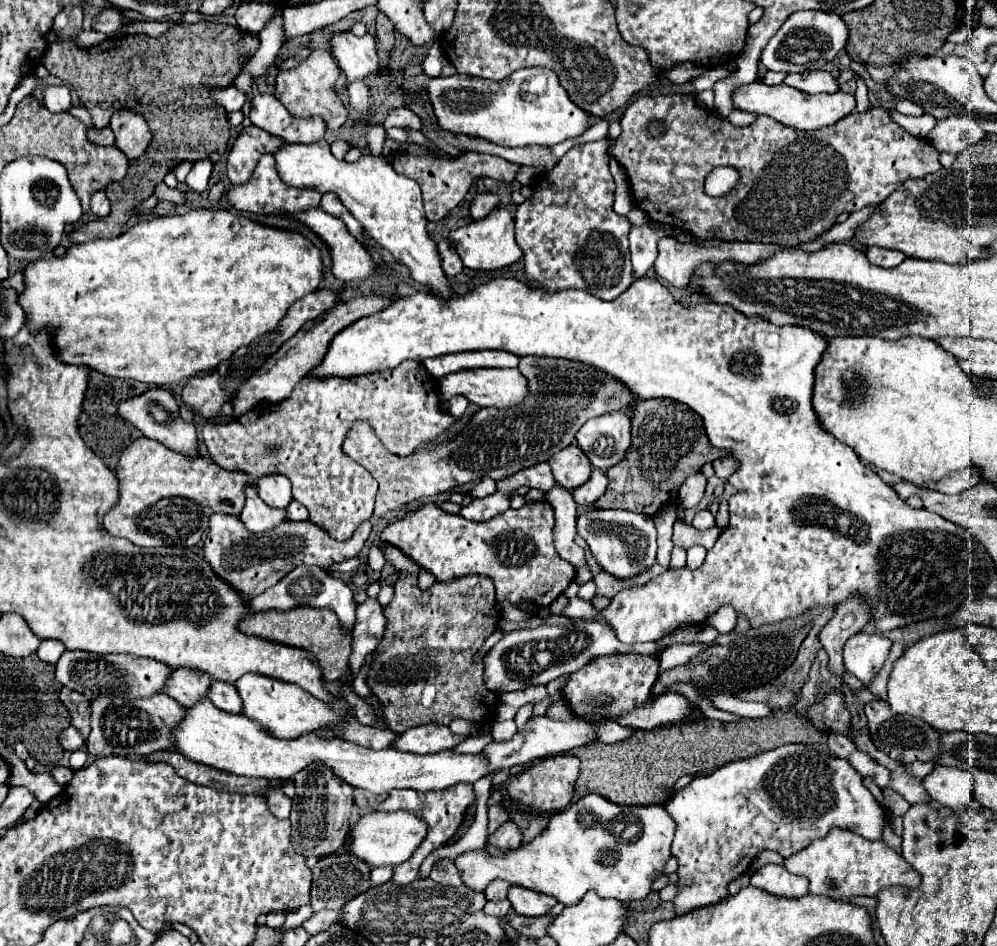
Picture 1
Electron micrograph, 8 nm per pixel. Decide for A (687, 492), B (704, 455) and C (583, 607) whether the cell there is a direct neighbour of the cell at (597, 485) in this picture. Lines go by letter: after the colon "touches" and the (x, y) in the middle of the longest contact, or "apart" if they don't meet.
A: apart
B: touches (606, 488)
C: apart

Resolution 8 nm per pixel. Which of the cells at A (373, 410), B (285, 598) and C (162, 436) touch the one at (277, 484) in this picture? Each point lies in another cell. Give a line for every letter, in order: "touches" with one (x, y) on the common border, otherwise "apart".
A: touches (280, 474)
B: apart
C: apart

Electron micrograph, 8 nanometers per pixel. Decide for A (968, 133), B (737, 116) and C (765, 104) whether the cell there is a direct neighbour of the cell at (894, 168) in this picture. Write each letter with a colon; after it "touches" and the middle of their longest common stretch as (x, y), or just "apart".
A: touches (932, 145)
B: touches (740, 126)
C: touches (803, 130)

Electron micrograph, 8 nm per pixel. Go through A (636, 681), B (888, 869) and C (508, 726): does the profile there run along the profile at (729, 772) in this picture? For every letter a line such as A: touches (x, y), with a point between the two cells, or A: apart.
A: apart
B: touches (827, 835)
C: apart

